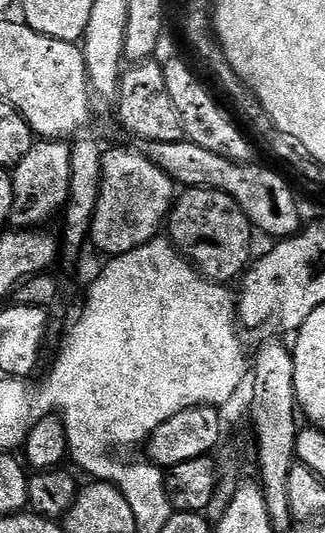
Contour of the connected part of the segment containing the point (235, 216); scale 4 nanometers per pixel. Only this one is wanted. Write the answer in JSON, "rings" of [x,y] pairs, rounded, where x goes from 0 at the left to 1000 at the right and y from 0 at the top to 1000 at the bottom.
{"rings":[[[594,351],[566,356],[542,371],[520,398],[508,426],[511,432],[526,432],[520,447],[538,458],[542,473],[560,478],[566,486],[585,490],[612,514],[646,523],[655,531],[698,535],[714,529],[708,523],[726,522],[723,525],[732,525],[775,492],[772,441],[778,443],[778,428],[772,418],[754,407],[742,385],[729,385],[729,377],[717,377],[717,370],[705,370],[668,355]]]}

